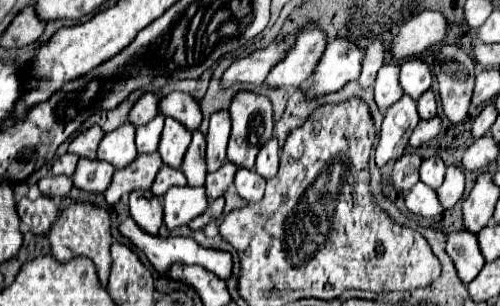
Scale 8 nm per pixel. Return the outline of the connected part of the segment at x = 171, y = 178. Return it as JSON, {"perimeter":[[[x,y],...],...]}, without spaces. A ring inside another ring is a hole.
{"perimeter":[[[163,165],[161,171],[157,173],[153,185],[151,185],[151,193],[155,197],[163,197],[169,187],[173,187],[173,185],[185,185],[185,183],[187,181],[185,181],[185,177],[181,175],[179,169],[167,169],[167,165]]]}

